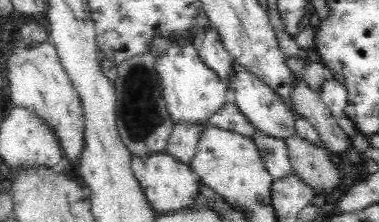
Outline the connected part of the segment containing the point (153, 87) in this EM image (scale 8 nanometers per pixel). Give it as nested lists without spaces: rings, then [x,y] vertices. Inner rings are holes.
[[[150,51],[132,55],[116,65],[115,91],[117,130],[131,155],[150,155],[164,151],[175,121],[170,115],[155,71],[155,56]]]

